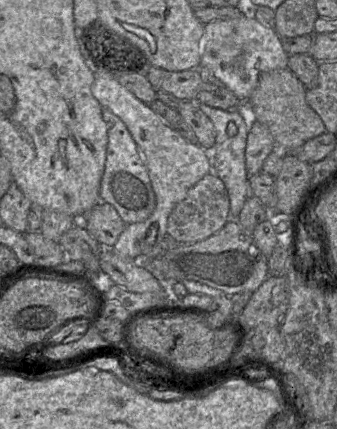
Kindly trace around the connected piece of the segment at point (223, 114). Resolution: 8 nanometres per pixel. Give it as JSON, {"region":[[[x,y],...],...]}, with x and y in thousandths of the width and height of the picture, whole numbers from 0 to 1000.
{"region":[[[591,242],[591,249],[626,280],[641,305],[638,338],[623,354],[629,401],[665,427],[682,469],[682,508],[700,510],[742,457],[736,403],[727,385],[727,345],[739,301],[706,256],[659,256],[608,242]]]}

